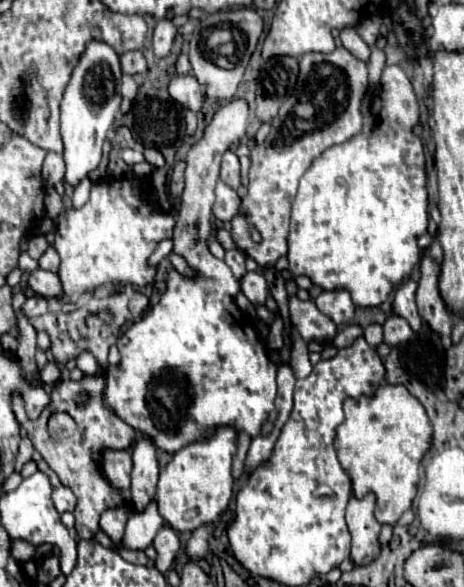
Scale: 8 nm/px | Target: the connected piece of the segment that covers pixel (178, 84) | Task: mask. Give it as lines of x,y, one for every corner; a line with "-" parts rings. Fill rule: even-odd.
175,76
169,84
169,94
175,102
179,102
183,108
191,112
199,112
203,106
203,94
193,76

